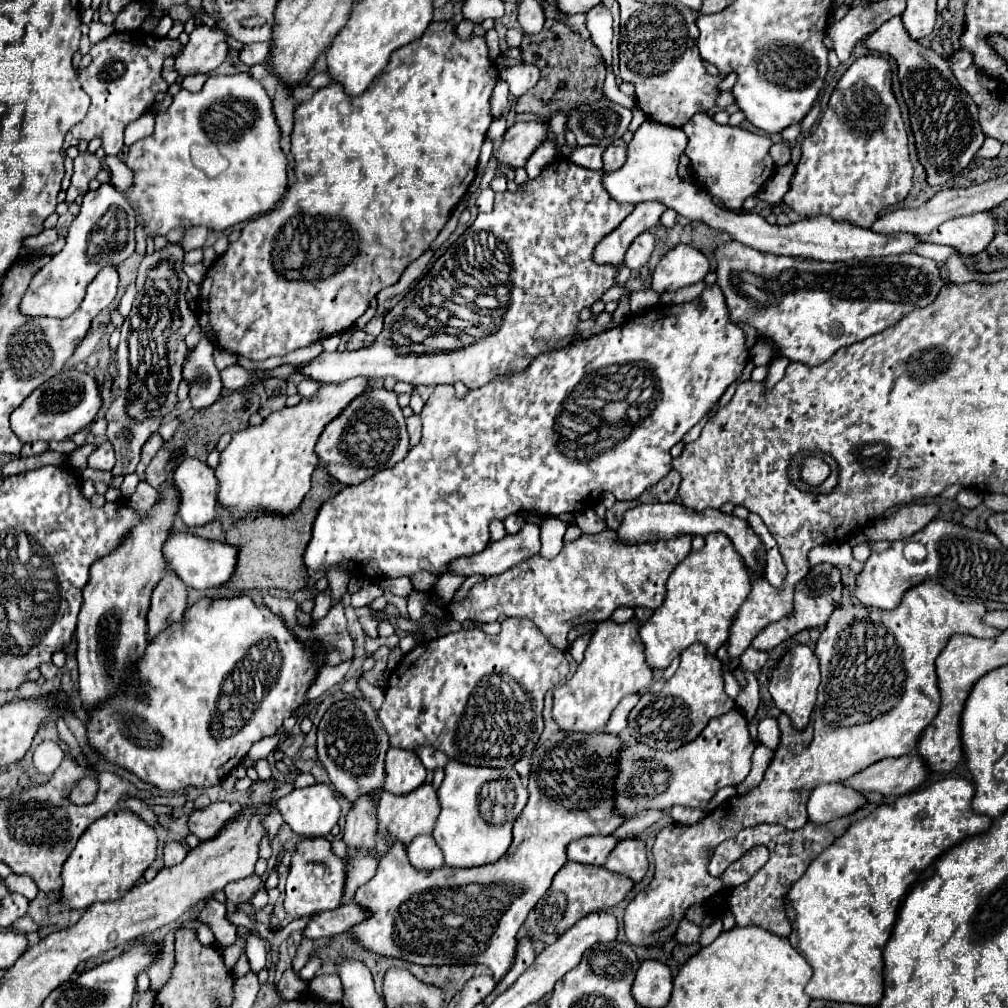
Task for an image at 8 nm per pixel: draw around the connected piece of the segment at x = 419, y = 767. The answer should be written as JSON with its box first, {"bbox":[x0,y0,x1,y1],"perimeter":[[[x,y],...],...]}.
{"bbox":[384,747,426,795],"perimeter":[[[392,747],[386,755],[386,785],[384,791],[404,795],[426,781],[424,765],[414,751]]]}

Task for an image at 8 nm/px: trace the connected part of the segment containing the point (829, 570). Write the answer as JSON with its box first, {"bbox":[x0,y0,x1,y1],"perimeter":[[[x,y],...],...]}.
{"bbox":[752,563,844,651],"perimeter":[[[822,563],[822,565],[814,567],[814,569],[810,569],[808,575],[796,585],[792,613],[788,617],[780,619],[780,621],[776,621],[776,623],[770,623],[768,627],[764,627],[764,631],[760,631],[760,635],[756,635],[756,639],[752,641],[752,647],[760,649],[760,651],[770,651],[778,643],[782,643],[784,639],[792,637],[794,633],[798,633],[802,629],[826,625],[828,617],[832,615],[832,611],[838,607],[838,603],[842,599],[842,591],[844,591],[844,585],[840,581],[840,569],[838,567]]]}

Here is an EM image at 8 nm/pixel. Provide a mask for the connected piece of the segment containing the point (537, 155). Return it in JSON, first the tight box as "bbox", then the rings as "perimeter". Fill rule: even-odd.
{"bbox":[524,139,558,179],"perimeter":[[[546,139],[546,143],[542,143],[542,147],[536,149],[536,151],[530,155],[528,163],[524,165],[524,169],[526,169],[526,173],[528,173],[530,179],[538,177],[538,175],[544,171],[544,167],[548,167],[548,163],[554,161],[556,149],[558,149],[558,147],[556,147],[556,141],[554,141],[554,139]]]}

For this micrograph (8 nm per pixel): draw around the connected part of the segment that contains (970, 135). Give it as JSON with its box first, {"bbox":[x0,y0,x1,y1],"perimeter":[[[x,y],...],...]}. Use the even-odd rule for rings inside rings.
{"bbox":[864,17,984,187],"perimeter":[[[900,17],[888,19],[882,27],[866,37],[864,45],[870,51],[888,53],[896,59],[902,95],[910,111],[910,127],[916,139],[918,159],[926,171],[926,183],[930,187],[946,185],[946,181],[954,179],[972,163],[974,155],[984,143],[984,133],[978,125],[976,103],[956,81],[948,67],[948,61],[936,55],[932,49],[922,47],[918,41],[914,41],[906,33]]]}

